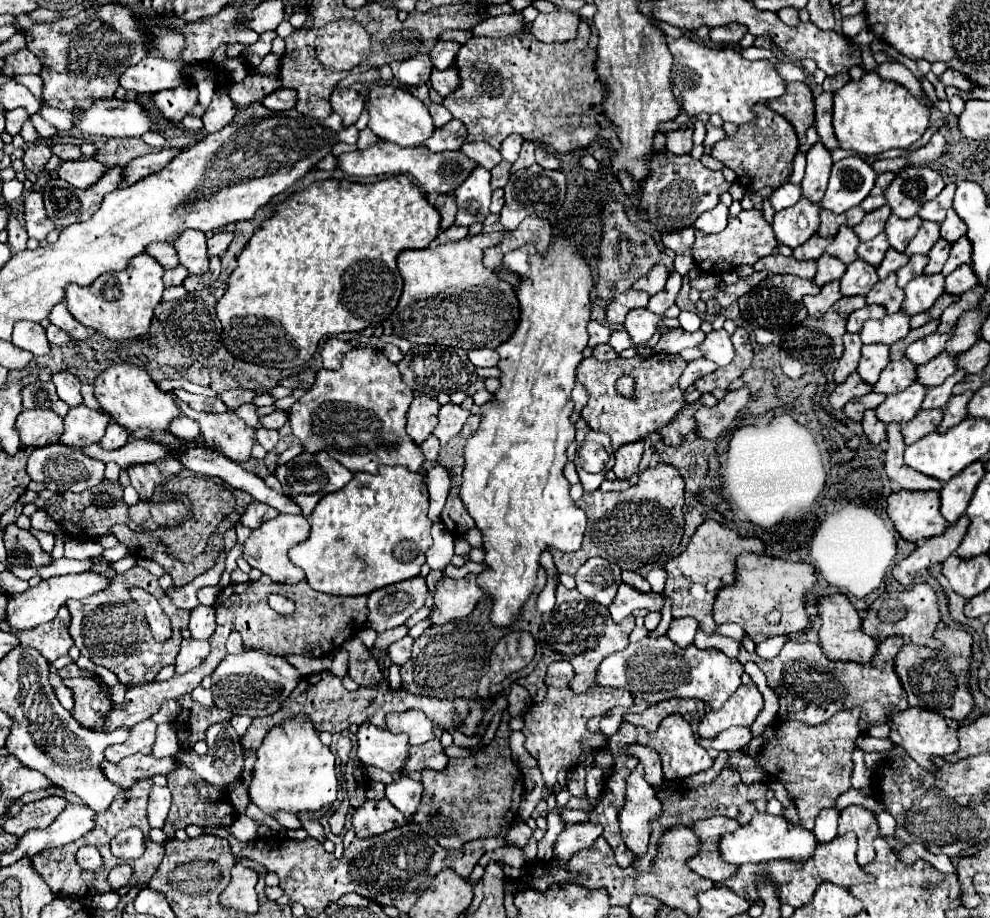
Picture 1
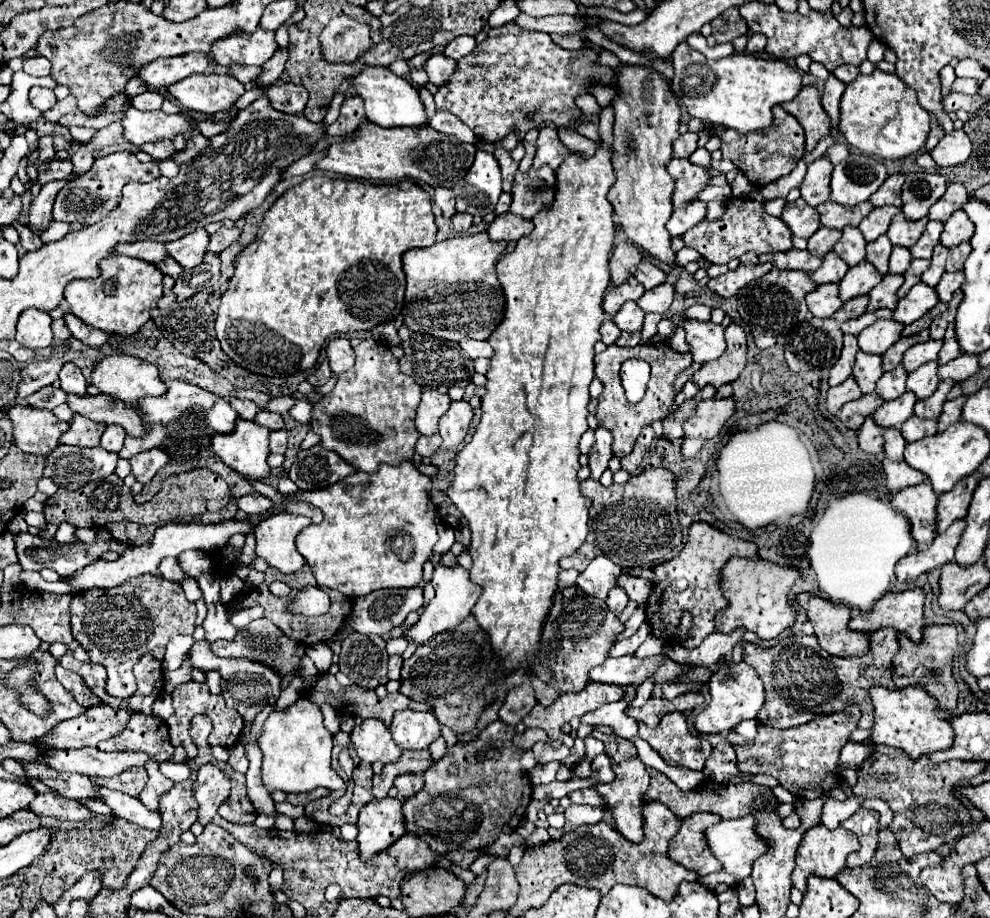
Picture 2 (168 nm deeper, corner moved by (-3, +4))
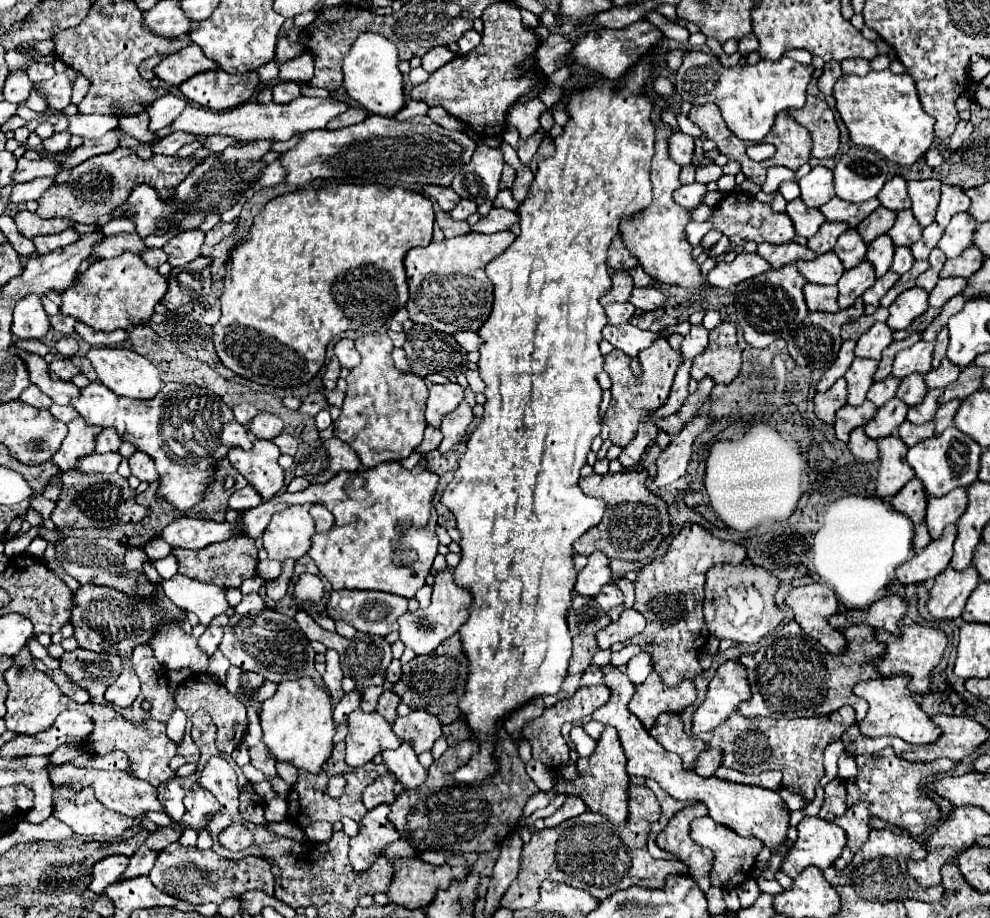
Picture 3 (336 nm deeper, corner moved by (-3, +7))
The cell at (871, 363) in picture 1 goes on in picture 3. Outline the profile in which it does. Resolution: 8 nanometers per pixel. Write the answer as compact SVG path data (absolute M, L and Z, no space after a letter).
M855 357L851 369L845 373L847 379L847 389L849 389L849 403L851 405L861 405L865 401L865 395L869 387L873 385L873 375L877 371L877 361L871 359L861 359Z

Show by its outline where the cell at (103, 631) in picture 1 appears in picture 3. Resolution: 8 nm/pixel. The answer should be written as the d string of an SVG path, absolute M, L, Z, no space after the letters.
M153 583L153 585L155 585L155 601L137 595L131 599L131 595L127 593L101 585L81 585L73 593L71 625L75 629L75 639L79 647L97 653L115 653L123 661L121 675L105 691L107 703L117 707L129 707L139 695L139 679L131 669L131 649L135 649L137 645L147 645L147 641L155 637L155 629L159 629L159 621L179 621L179 623L183 621L183 611L177 605L171 605L171 601L167 601L161 583Z

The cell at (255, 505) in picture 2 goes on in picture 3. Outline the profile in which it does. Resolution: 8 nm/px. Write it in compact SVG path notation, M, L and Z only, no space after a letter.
M251 485L235 491L229 497L229 509L235 509L235 511L247 511L247 509L257 507L261 503L263 503L263 499L259 497L259 493L255 493L255 489L251 489Z

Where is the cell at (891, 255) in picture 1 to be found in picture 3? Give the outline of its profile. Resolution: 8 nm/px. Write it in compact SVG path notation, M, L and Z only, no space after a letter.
M895 247L895 259L893 259L893 265L891 269L899 275L907 273L913 265L913 257L911 257L911 249L909 247Z

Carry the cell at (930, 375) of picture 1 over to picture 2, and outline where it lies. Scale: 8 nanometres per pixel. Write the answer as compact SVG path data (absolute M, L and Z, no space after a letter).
M937 362L923 364L923 368L917 368L907 378L907 390L911 390L919 400L929 398L937 390L937 384L939 384Z

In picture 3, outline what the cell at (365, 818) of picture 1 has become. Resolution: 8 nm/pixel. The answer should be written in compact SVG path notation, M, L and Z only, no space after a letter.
M377 805L359 823L361 825L359 835L351 839L351 851L349 851L349 859L355 871L369 869L369 865L375 861L381 849L401 837L387 819L387 813L389 805Z

